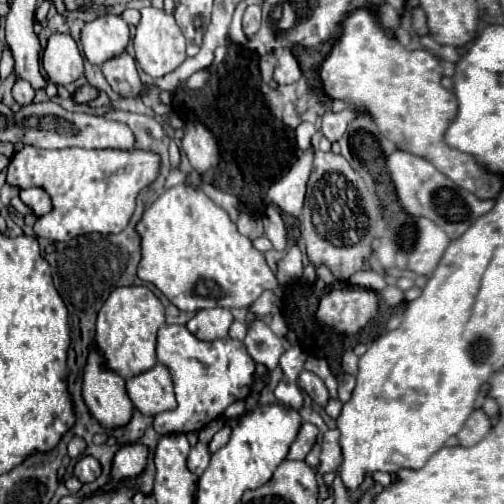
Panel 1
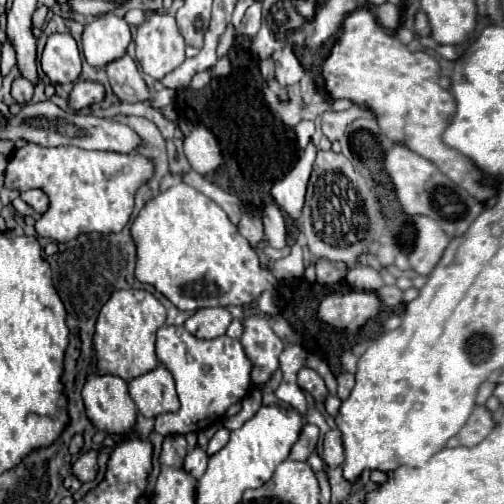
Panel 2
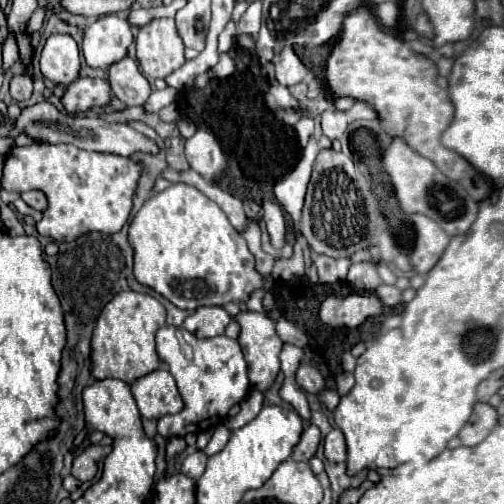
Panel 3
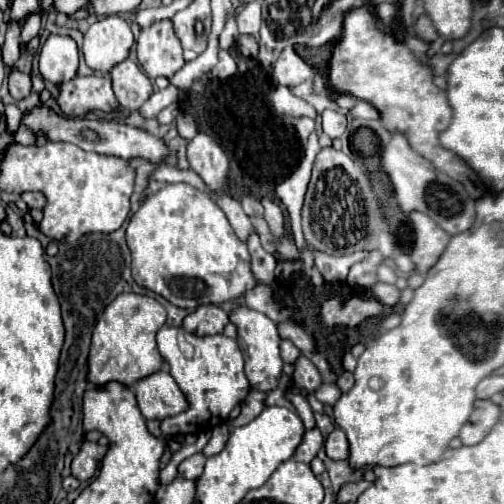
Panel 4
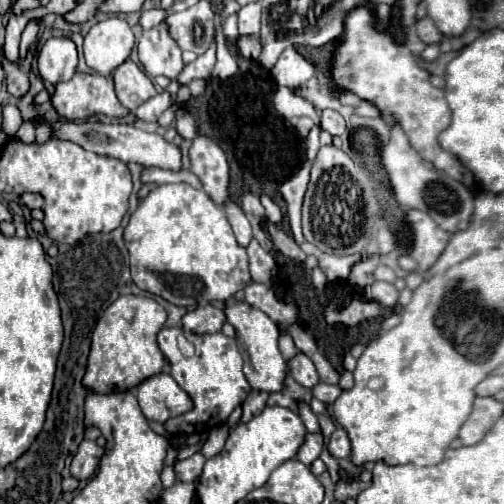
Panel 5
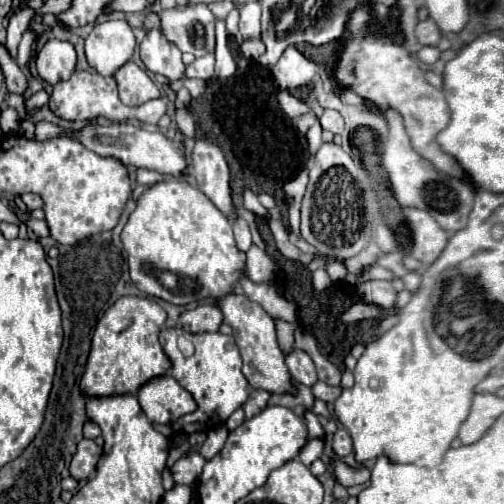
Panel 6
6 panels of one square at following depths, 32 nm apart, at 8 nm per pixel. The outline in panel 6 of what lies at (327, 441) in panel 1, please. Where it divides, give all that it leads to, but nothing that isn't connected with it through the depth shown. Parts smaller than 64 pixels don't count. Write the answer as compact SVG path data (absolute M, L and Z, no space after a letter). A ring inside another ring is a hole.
M338 428L332 436L332 452L336 458L344 458L352 452L352 440L350 434L344 428Z

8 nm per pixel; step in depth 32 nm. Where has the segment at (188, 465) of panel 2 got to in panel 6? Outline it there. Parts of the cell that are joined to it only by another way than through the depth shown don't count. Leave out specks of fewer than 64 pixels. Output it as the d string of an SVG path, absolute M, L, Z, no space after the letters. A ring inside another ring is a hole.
M194 452L192 456L186 456L186 458L180 458L170 470L174 474L174 480L176 484L194 484L204 468L204 456L200 456L198 452Z

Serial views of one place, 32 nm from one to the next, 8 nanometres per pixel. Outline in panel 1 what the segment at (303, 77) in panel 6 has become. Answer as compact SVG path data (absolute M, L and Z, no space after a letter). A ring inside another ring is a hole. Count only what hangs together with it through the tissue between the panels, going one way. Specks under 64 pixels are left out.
M284 50L278 56L278 64L276 64L276 70L274 70L274 80L278 84L294 84L300 76L302 76L302 72L300 72L300 66L298 66L296 58L292 56L290 50Z

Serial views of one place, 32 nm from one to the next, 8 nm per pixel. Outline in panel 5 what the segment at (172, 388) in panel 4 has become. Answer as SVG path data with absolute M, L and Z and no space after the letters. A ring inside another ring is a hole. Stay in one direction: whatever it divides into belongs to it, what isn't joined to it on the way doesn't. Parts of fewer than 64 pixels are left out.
M166 372L154 374L140 382L136 386L136 398L142 414L156 422L166 422L168 418L184 414L192 408L188 394Z

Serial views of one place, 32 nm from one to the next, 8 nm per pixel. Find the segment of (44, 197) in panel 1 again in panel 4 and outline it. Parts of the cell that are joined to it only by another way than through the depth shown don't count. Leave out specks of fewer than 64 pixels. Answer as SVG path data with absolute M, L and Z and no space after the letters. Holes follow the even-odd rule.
M24 192L22 194L22 200L30 206L30 208L38 208L42 210L46 206L46 198L40 194L40 192Z

